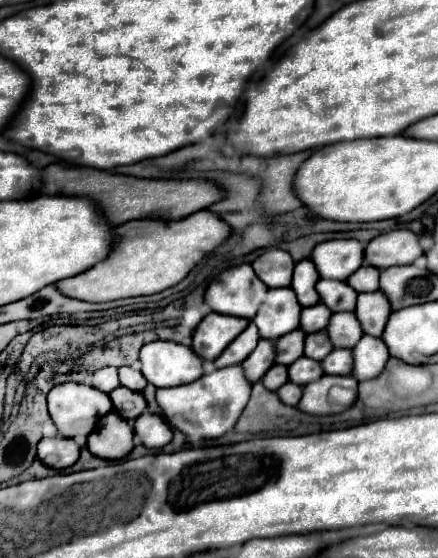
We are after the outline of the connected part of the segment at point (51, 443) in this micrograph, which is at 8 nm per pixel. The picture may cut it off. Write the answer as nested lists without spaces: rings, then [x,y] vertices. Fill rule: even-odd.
[[[44,437],[38,443],[38,459],[54,469],[64,469],[70,467],[78,461],[80,447],[76,445],[74,439],[66,437]]]

